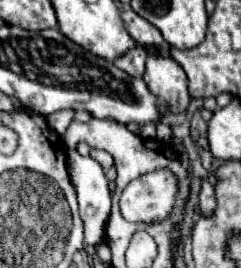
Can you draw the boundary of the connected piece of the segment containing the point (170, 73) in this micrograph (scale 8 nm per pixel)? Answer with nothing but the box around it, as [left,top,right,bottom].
[145,50,189,112]

